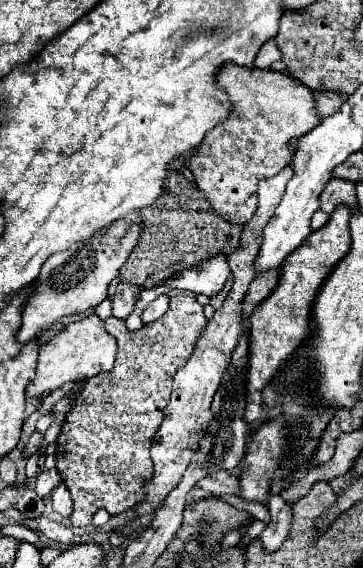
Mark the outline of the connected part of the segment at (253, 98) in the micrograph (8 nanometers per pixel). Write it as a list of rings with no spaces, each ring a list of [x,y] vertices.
[[[234,62],[220,66],[216,84],[228,94],[232,112],[226,120],[216,124],[206,140],[188,156],[188,166],[194,182],[212,208],[228,222],[244,224],[256,210],[256,188],[264,178],[272,178],[284,166],[292,164],[292,148],[288,142],[300,138],[320,118],[314,110],[312,92],[300,82],[276,70],[244,68]]]

